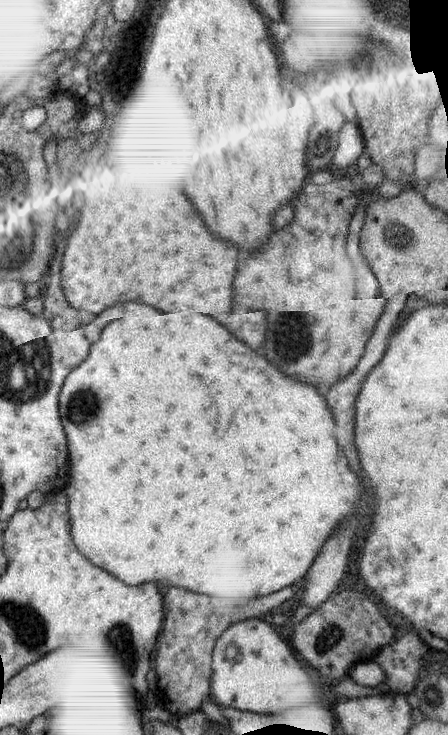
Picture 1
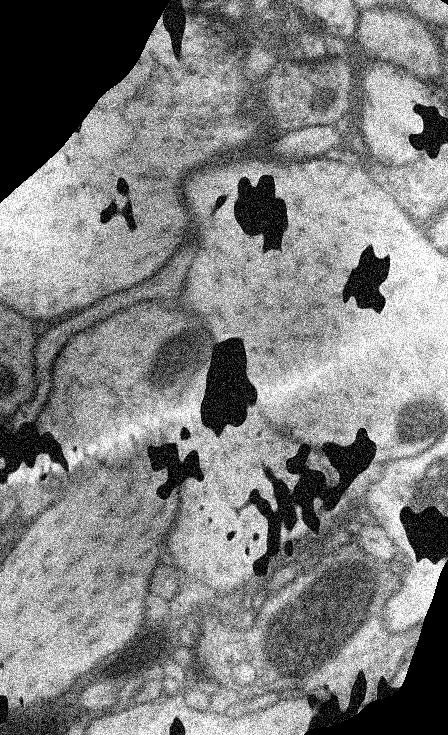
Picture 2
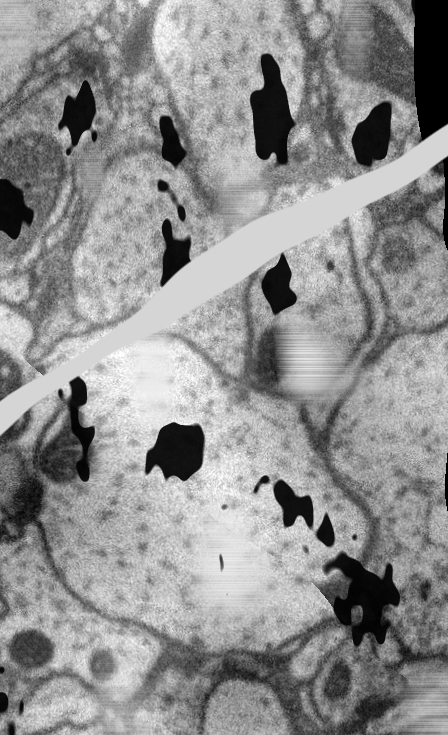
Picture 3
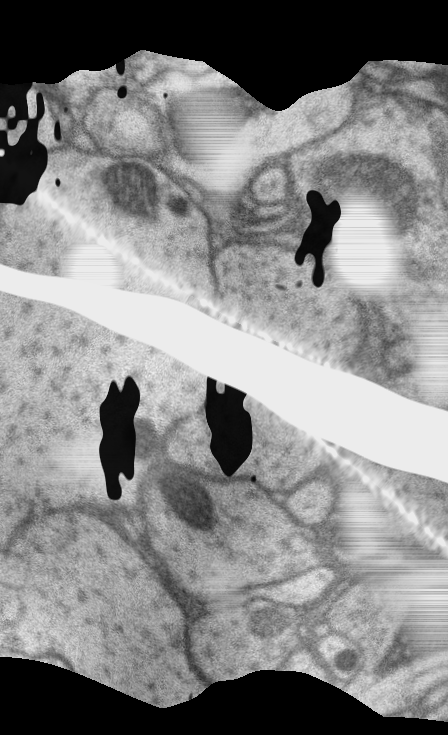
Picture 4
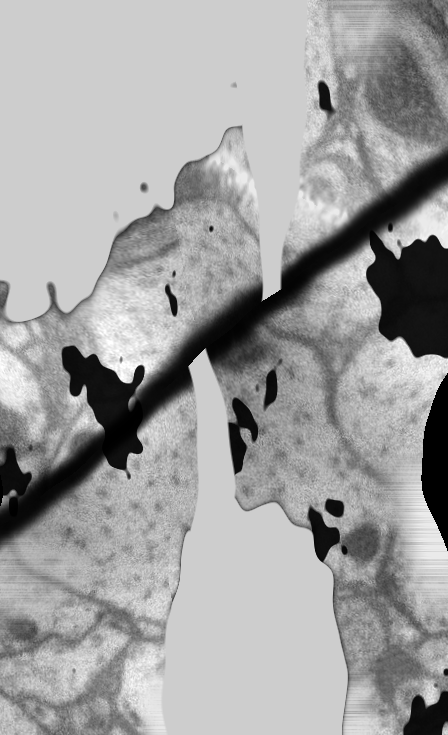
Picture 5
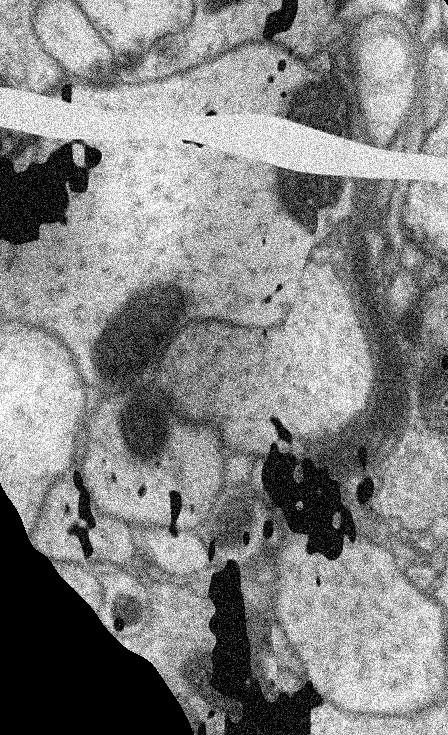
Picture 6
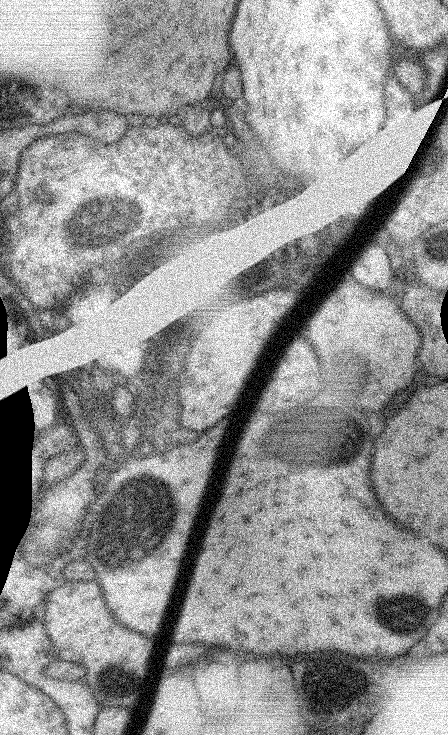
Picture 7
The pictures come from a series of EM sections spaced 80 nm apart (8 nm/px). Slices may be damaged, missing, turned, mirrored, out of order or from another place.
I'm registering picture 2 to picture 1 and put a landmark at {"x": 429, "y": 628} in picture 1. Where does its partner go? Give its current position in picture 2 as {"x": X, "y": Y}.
{"x": 237, "y": 53}

